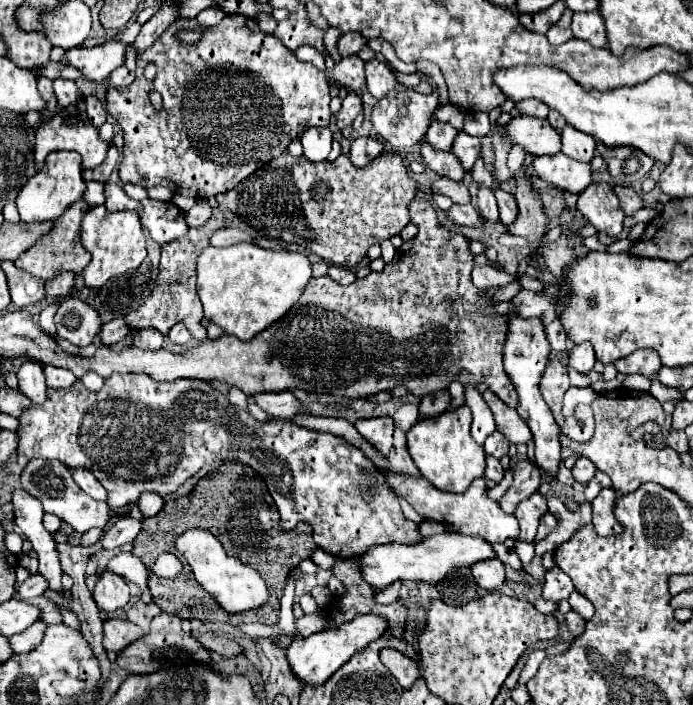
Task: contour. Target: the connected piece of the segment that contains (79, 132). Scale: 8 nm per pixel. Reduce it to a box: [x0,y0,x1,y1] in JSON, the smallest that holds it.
[33,103,109,170]

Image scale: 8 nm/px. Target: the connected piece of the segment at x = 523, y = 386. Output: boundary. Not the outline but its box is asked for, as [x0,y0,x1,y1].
[505,318,561,478]

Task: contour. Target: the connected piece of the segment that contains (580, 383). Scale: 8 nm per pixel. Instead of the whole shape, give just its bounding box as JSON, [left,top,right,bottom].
[569,368,591,388]

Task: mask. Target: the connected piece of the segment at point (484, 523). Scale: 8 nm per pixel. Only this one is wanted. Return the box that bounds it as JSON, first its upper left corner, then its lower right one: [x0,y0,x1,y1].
[379,470,535,564]

